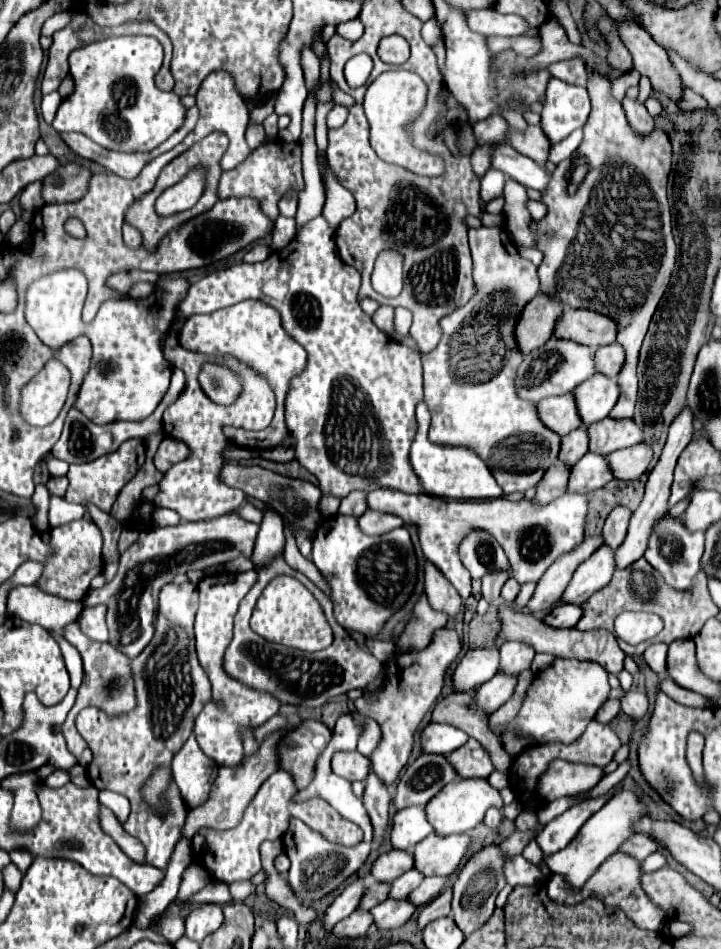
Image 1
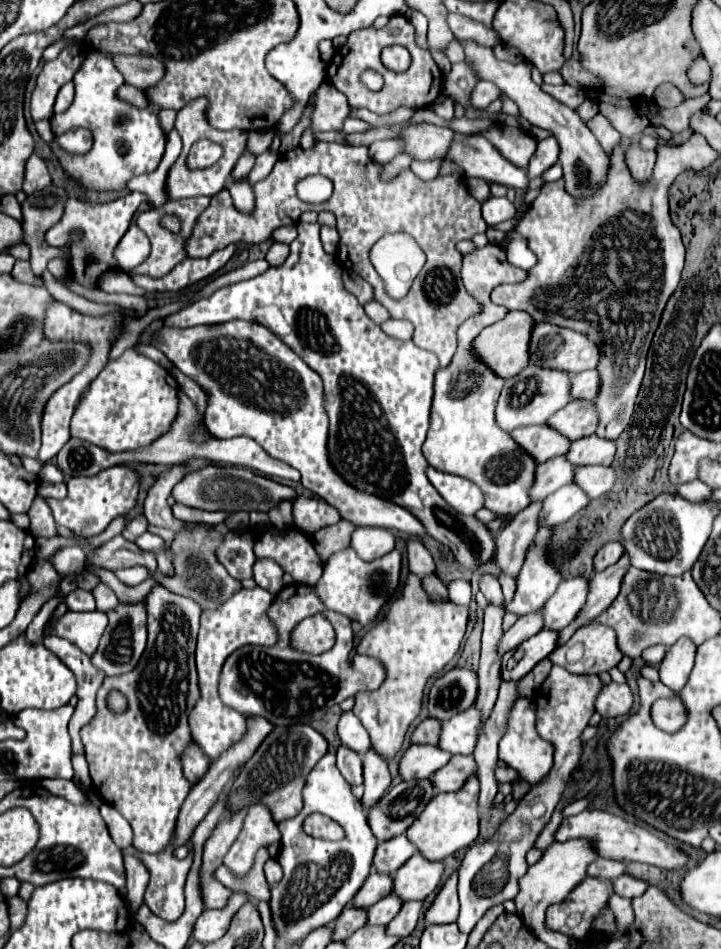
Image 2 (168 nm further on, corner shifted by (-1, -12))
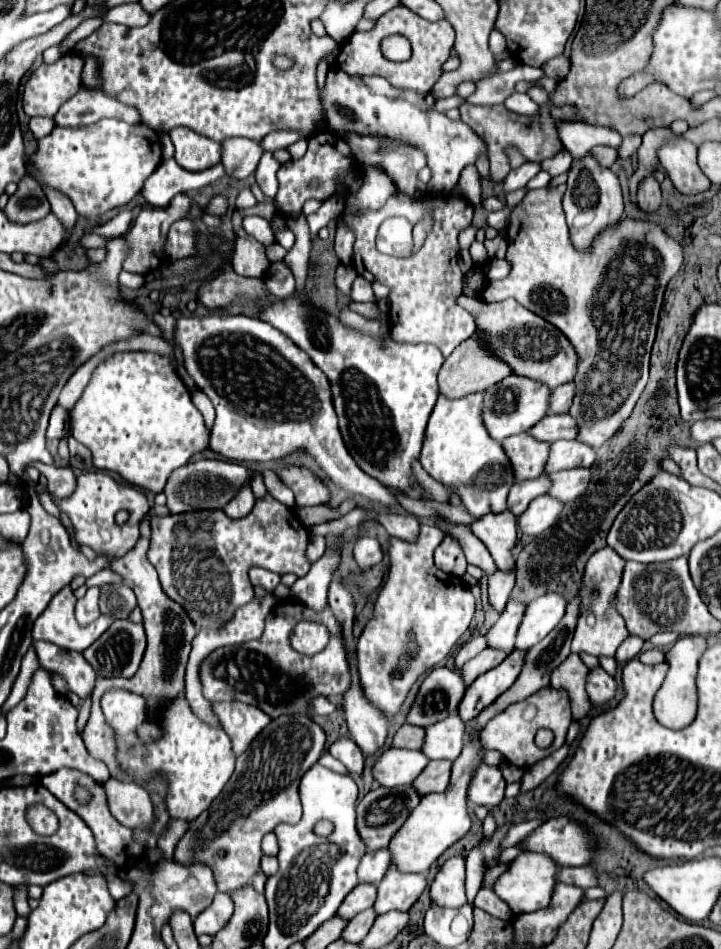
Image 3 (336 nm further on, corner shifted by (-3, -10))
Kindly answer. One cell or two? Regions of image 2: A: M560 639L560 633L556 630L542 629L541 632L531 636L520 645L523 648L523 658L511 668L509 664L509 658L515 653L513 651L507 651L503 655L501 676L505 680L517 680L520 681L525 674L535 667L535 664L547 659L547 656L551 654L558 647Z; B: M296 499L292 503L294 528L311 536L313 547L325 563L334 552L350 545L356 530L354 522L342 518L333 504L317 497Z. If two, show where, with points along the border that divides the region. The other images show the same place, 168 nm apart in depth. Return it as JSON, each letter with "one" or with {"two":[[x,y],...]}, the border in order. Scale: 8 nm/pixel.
{"A":"one","B":{"two":[[342,519],[321,527],[310,535]]}}

